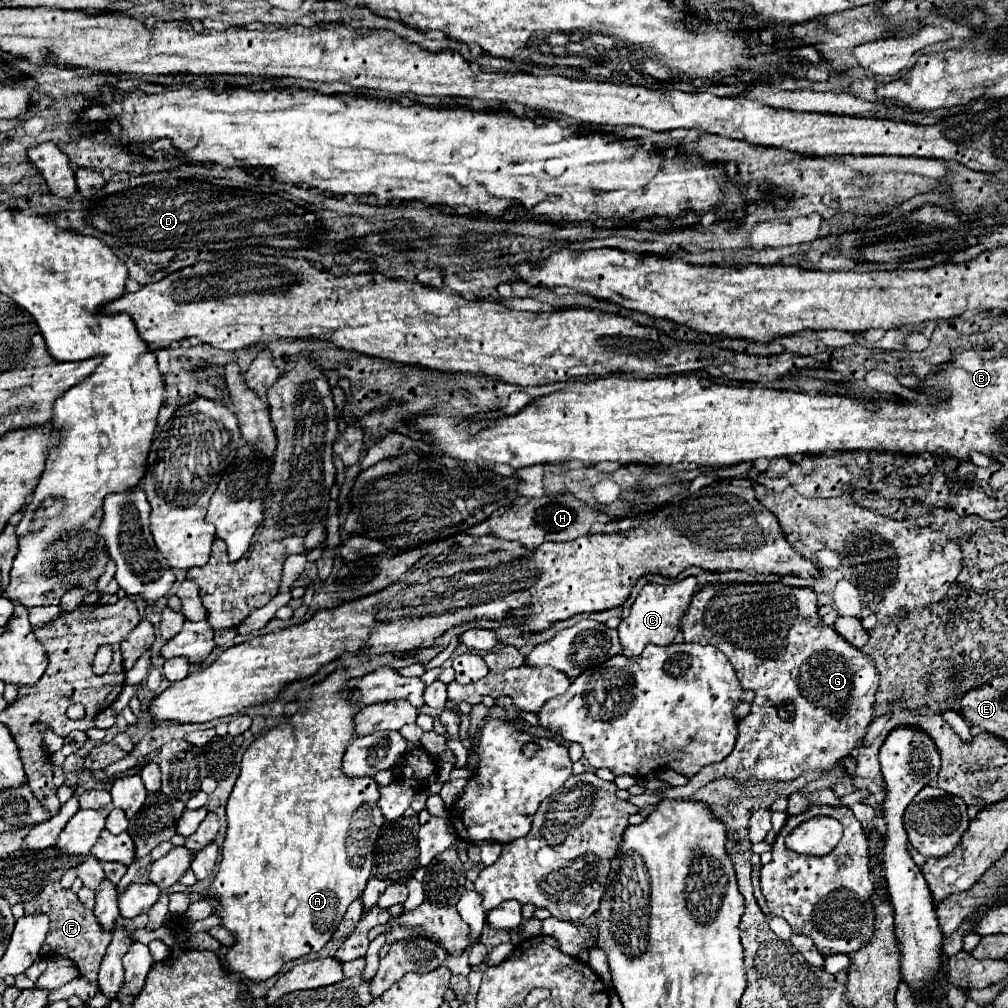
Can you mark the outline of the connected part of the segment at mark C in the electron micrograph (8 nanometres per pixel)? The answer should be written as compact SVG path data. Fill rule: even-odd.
M687 576L681 582L669 584L669 586L661 586L661 584L645 584L643 590L639 592L637 600L631 606L631 612L625 620L621 620L617 632L623 644L623 654L625 656L639 656L643 652L643 648L647 644L659 644L659 646L667 646L673 642L675 634L679 632L679 618L683 616L683 612L687 610L691 596L697 592L697 578L695 576Z

